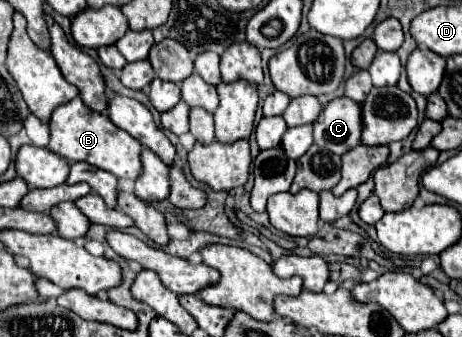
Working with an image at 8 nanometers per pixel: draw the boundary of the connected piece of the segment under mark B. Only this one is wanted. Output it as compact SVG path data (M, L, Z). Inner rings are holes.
M75 97L73 101L53 111L49 129L51 129L49 149L61 155L63 159L67 159L69 163L83 161L97 169L105 169L117 177L127 177L127 179L137 179L143 171L143 165L141 165L143 145L139 141L133 141L129 133L113 125L107 115L89 109L79 97Z

